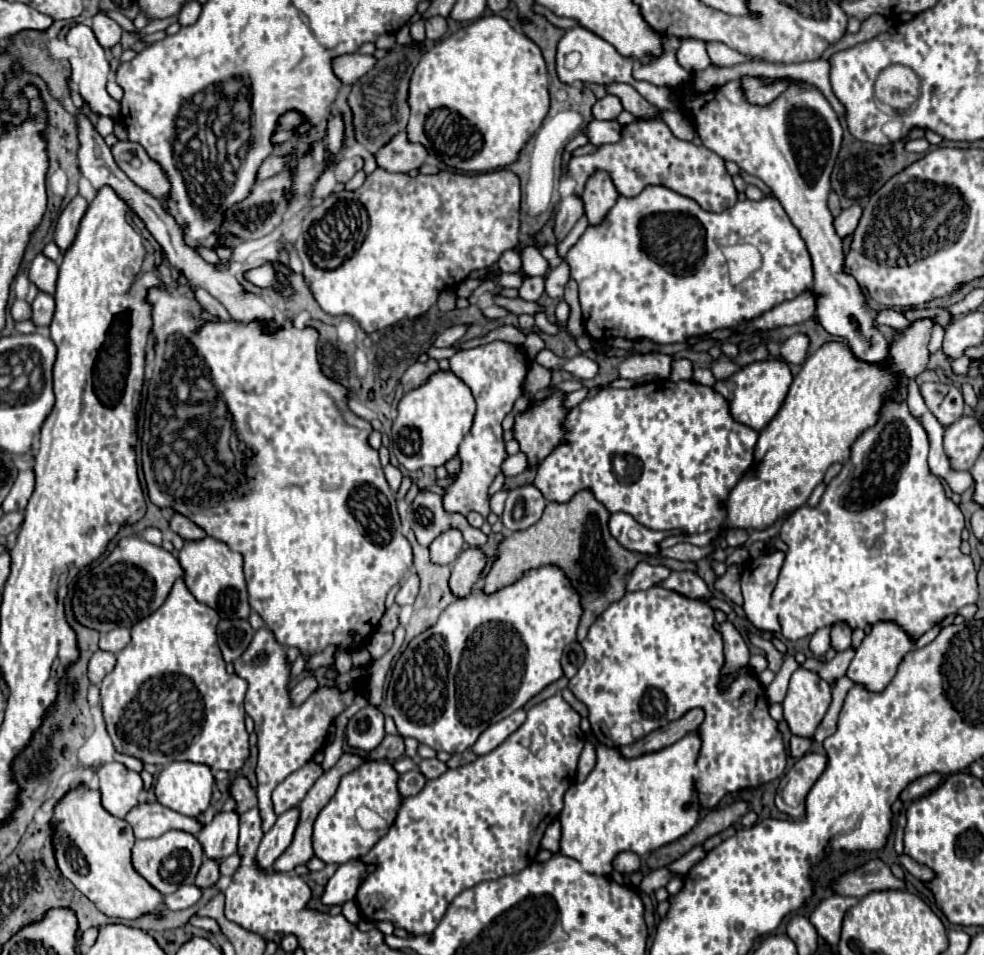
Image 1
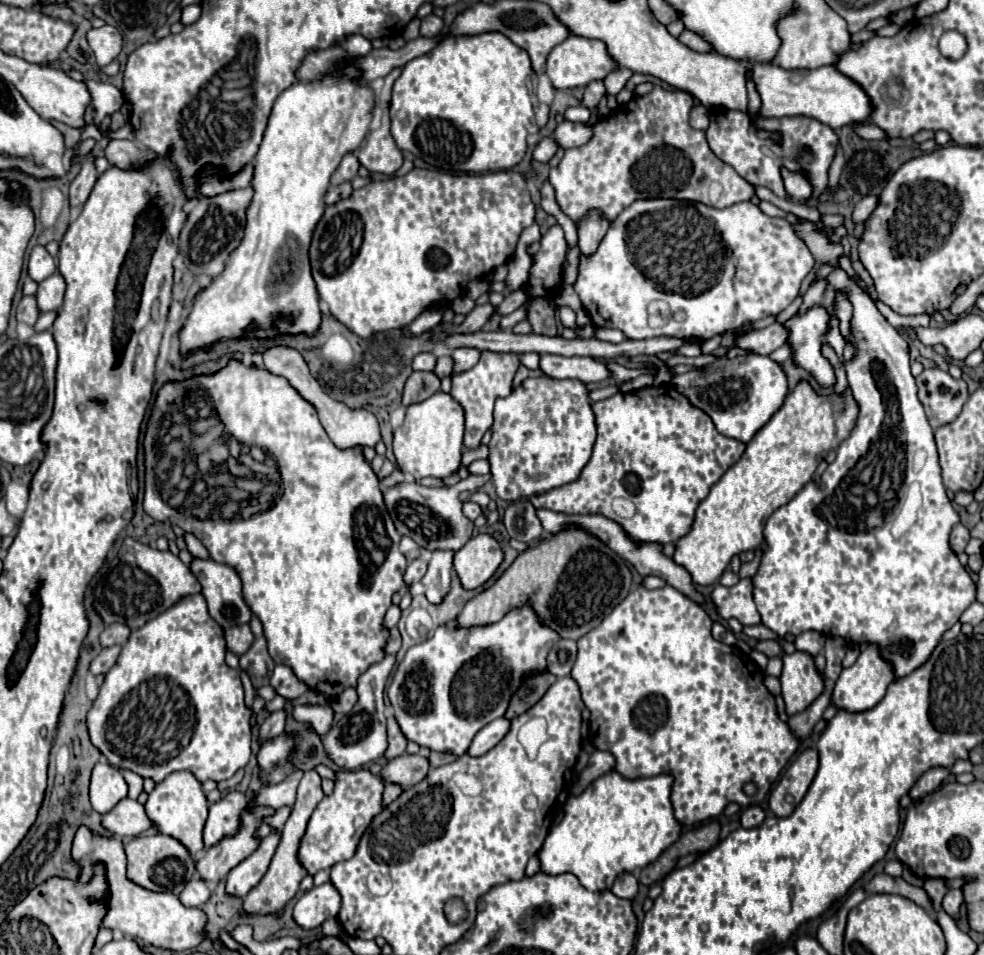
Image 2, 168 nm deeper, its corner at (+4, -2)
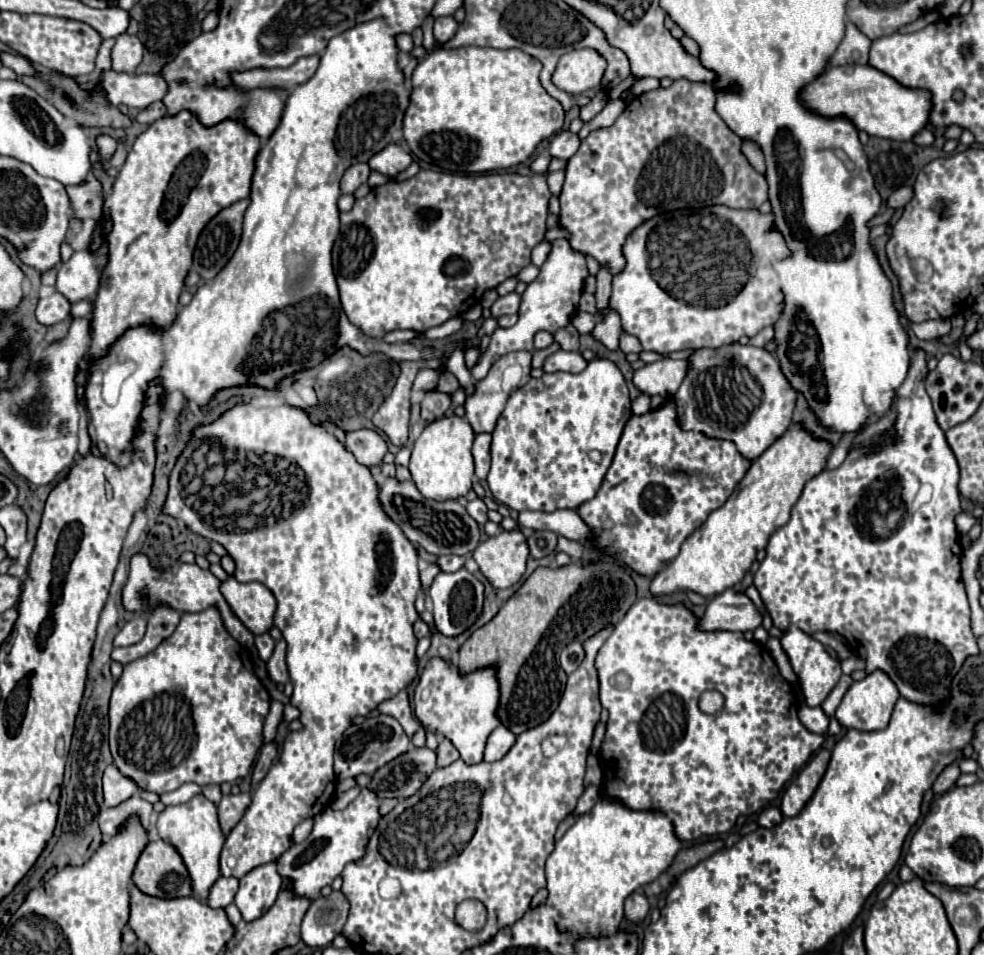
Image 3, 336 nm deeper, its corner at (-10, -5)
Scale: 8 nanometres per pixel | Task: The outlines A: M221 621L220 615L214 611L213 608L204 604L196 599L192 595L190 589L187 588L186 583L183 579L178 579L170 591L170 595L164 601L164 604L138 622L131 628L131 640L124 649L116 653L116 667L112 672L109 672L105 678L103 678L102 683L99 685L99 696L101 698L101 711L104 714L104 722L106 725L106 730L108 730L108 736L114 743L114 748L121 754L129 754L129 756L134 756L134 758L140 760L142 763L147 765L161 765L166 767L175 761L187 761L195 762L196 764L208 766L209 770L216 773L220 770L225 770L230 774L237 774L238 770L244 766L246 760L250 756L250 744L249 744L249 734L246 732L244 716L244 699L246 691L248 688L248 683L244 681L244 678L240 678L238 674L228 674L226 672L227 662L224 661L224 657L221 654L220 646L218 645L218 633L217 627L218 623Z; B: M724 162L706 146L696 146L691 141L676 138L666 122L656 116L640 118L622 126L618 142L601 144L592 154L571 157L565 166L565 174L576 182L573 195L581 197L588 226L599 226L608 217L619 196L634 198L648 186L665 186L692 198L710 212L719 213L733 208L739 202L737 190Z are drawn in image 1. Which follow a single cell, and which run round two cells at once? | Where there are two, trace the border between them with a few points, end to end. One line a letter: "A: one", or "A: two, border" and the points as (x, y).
A: one
B: two, border (619, 195), (615, 191), (609, 176), (603, 171), (597, 170), (585, 182), (581, 196)

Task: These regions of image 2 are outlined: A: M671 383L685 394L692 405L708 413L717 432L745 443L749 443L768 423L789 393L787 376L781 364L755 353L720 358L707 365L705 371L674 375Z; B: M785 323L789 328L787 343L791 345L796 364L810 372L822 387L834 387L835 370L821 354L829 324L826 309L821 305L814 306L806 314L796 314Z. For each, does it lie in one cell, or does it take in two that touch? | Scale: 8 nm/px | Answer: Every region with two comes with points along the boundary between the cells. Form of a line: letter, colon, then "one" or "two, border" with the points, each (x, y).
A: one
B: one

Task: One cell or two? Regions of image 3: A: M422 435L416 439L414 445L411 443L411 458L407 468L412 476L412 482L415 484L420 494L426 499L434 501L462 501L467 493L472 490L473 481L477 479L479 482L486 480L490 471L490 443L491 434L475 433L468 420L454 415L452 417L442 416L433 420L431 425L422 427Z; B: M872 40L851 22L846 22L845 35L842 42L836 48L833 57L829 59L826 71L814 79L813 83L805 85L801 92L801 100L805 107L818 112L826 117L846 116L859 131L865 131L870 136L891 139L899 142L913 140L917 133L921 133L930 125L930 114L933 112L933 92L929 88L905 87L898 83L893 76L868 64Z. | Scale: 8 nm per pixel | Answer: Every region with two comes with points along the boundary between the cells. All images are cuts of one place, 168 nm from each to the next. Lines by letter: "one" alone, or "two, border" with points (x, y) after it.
A: two, border (475, 434), (470, 449), (474, 463), (475, 478)
B: two, border (867, 64), (848, 63), (829, 66)

